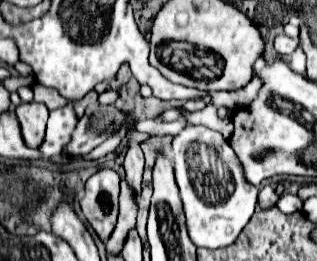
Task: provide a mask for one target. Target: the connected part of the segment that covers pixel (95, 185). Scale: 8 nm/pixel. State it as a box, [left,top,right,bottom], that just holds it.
[80,169,120,239]

